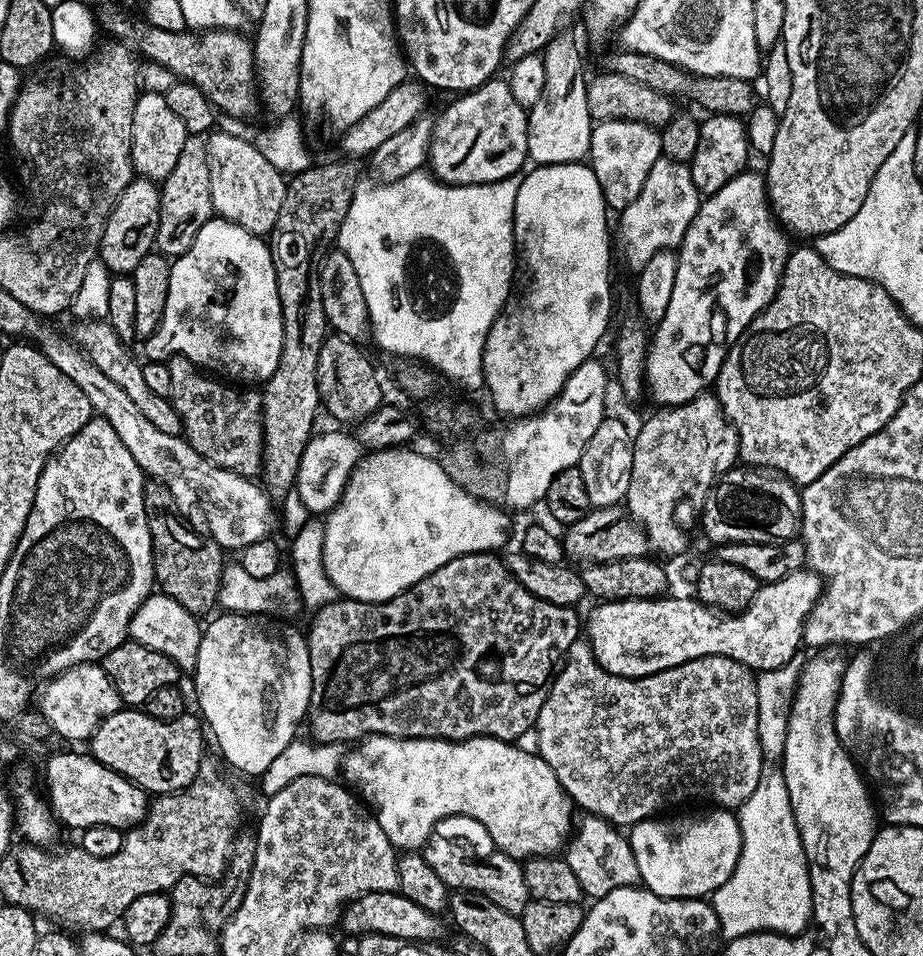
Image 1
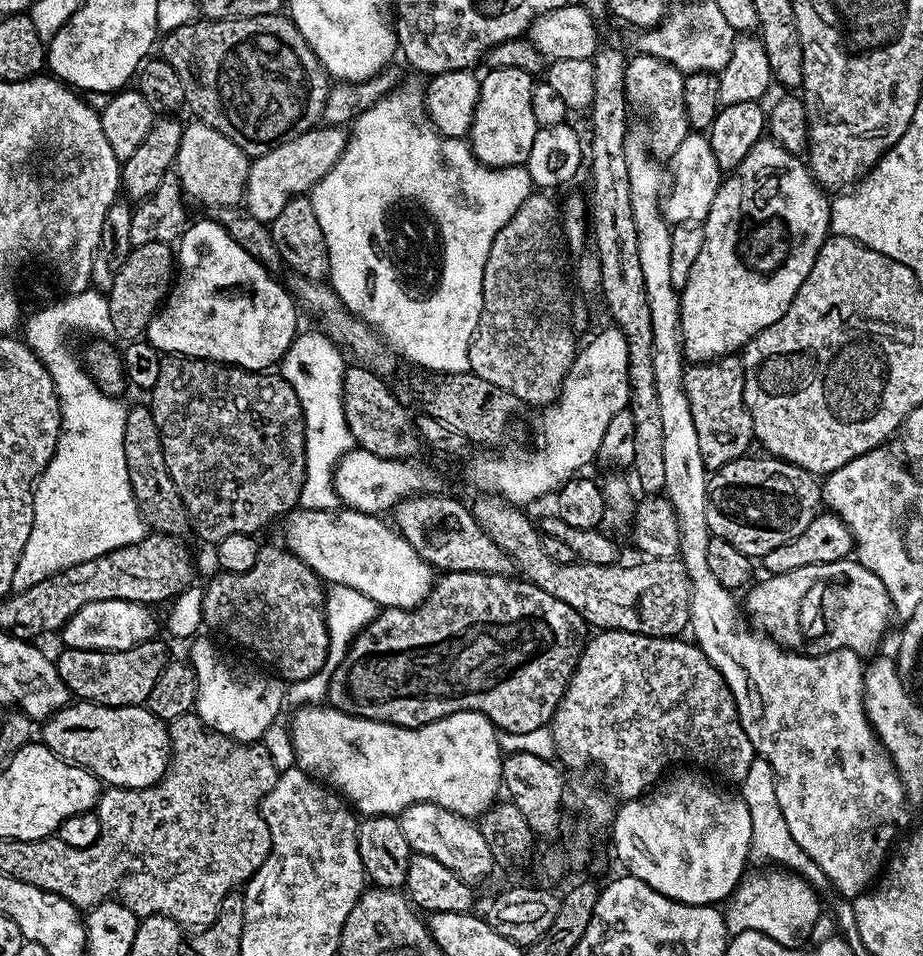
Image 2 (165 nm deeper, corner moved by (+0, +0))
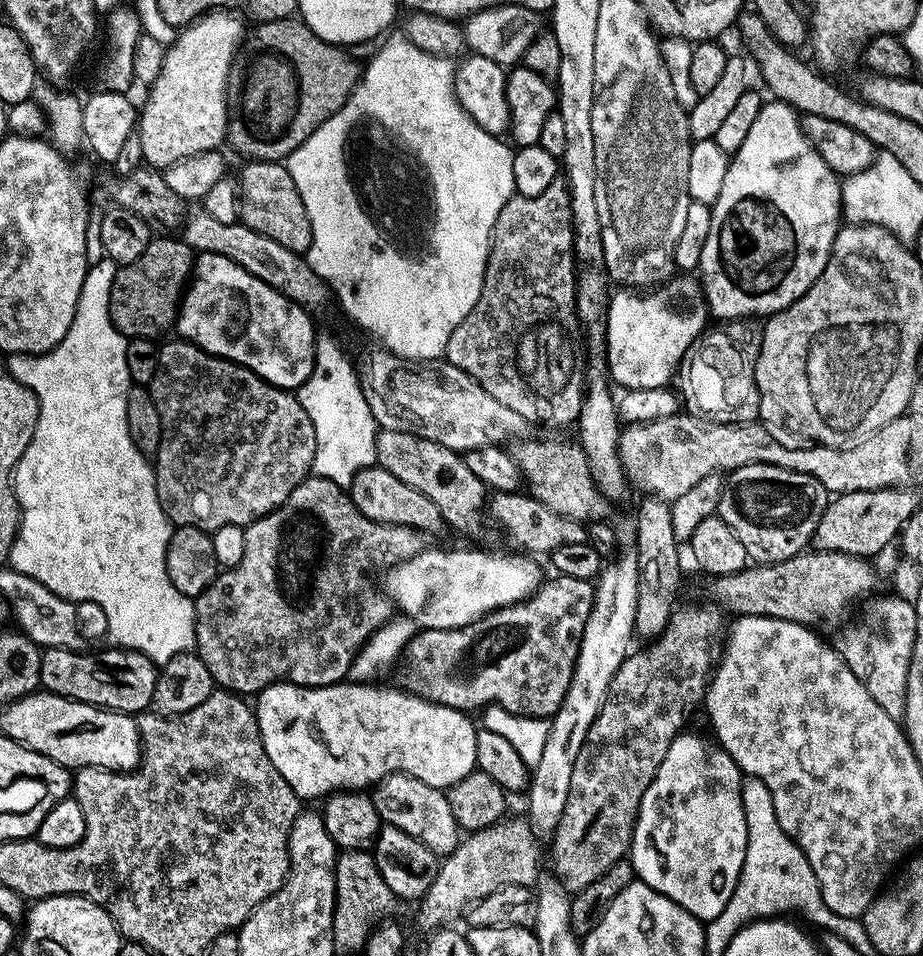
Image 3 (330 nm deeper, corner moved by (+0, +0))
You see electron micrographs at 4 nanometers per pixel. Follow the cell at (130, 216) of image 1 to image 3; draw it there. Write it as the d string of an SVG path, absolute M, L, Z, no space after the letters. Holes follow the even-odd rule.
M232 10L205 12L167 45L162 74L158 74L154 86L149 88L138 112L138 135L145 165L163 170L199 152L217 151L220 143L225 143L228 134L228 77L232 75L233 63L246 39L244 24L236 16L239 15Z

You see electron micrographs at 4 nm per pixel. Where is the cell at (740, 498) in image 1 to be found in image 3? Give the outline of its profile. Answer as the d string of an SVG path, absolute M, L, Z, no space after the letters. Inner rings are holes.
M751 464L727 473L718 514L746 546L749 561L777 564L809 547L830 494L810 474L769 464Z

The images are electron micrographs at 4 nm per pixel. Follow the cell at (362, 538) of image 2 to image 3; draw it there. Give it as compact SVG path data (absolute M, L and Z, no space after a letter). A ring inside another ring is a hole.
M460 548L457 552L429 549L387 569L382 588L393 605L421 629L461 628L536 593L542 583L539 566L527 555L516 555L520 556L495 556L472 548Z

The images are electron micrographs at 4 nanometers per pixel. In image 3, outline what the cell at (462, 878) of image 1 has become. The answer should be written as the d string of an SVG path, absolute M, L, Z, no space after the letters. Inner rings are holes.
M392 772L371 789L370 795L381 821L387 827L402 830L410 834L410 838L418 838L418 842L422 842L422 846L426 846L436 857L445 858L459 846L462 830L454 814L450 814L450 802L441 789L426 786L426 782L405 772Z

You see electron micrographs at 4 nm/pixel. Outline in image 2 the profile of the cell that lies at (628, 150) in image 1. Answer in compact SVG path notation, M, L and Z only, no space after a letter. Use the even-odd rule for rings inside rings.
M636 54L624 66L624 94L633 105L641 104L648 111L646 143L651 155L661 162L671 161L674 150L682 146L690 131L686 106L682 103L685 73L679 72L662 58Z

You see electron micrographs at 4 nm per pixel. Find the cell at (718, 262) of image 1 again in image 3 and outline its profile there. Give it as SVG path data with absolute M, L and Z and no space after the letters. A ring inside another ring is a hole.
M773 99L765 103L758 114L754 126L750 126L750 134L746 134L746 142L729 159L726 179L722 181L722 190L718 194L715 204L711 205L712 217L710 218L710 235L706 238L706 246L702 246L702 258L698 269L699 279L704 286L704 297L708 302L708 311L720 322L735 322L745 318L767 318L775 312L788 308L822 274L826 262L832 253L834 238L840 233L842 227L842 209L840 206L840 186L842 180L835 172L822 162L822 154L814 150L814 146L806 138L801 113L789 104Z

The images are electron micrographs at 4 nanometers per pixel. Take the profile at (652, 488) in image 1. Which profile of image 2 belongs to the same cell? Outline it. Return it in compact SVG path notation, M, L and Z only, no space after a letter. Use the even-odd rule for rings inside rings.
M739 355L722 356L707 364L692 364L684 373L684 389L698 430L698 446L702 450L704 467L721 468L731 460L739 460L753 447L752 419L744 401L744 362Z

